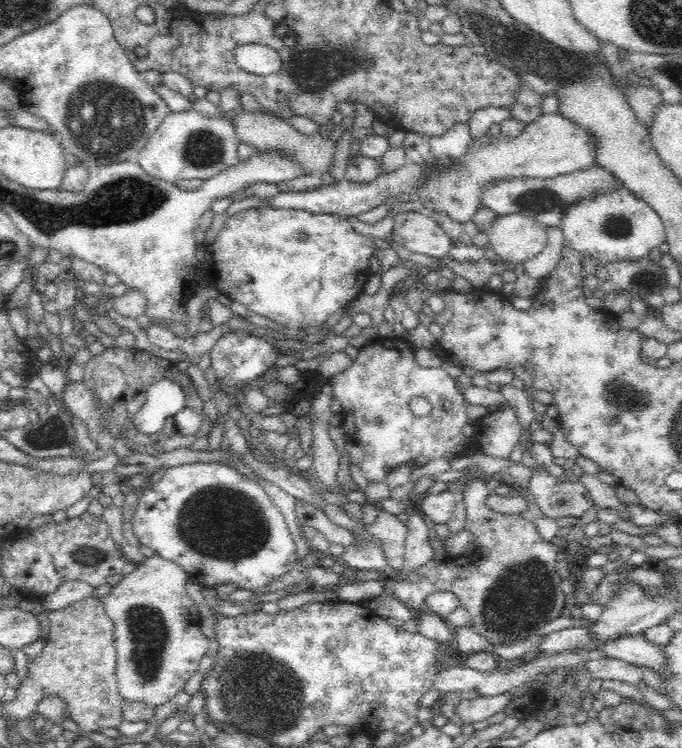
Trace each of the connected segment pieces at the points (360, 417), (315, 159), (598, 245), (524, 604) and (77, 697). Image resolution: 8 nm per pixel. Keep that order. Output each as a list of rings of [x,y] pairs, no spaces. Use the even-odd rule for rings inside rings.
[[[369,339],[358,349],[356,360],[328,381],[333,382],[333,400],[339,402],[343,408],[340,416],[344,432],[351,440],[362,445],[364,457],[359,468],[367,482],[377,483],[385,480],[388,474],[403,463],[408,463],[412,469],[419,469],[440,458],[452,461],[465,456],[464,448],[468,439],[463,435],[463,428],[466,424],[475,426],[475,422],[470,420],[466,411],[468,403],[464,402],[464,397],[456,386],[456,379],[452,379],[442,367],[418,365],[416,358],[400,341]],[[416,396],[430,402],[431,411],[428,415],[418,417],[410,411],[410,400]],[[445,400],[451,401],[450,410],[442,408]]]
[[[242,106],[231,110],[233,114],[233,127],[236,138],[244,144],[251,144],[257,152],[283,152],[289,158],[293,158],[308,175],[318,174],[319,176],[330,173],[330,168],[334,166],[334,152],[336,152],[337,142],[322,135],[306,136],[292,127],[288,119],[261,111],[247,112]]]
[[[626,187],[604,191],[592,198],[572,203],[564,212],[559,230],[568,246],[580,256],[592,257],[602,264],[646,258],[650,250],[666,242],[662,219]]]
[[[468,477],[464,486],[464,493],[461,499],[466,505],[466,520],[464,530],[475,536],[477,546],[464,556],[449,557],[442,560],[432,560],[414,572],[408,573],[404,580],[394,578],[390,582],[390,588],[395,599],[400,599],[414,615],[424,608],[424,599],[436,592],[454,593],[461,606],[470,613],[470,627],[476,634],[484,636],[488,640],[488,653],[493,654],[490,648],[494,644],[509,644],[515,640],[523,639],[529,636],[527,632],[542,628],[545,624],[566,614],[564,609],[564,594],[567,590],[566,581],[564,581],[557,572],[556,556],[560,552],[560,542],[550,543],[544,540],[536,525],[525,520],[521,514],[504,515],[490,510],[486,505],[488,496],[491,492],[487,489],[486,483],[478,477]]]
[[[88,596],[66,608],[44,611],[48,611],[49,620],[49,631],[44,637],[46,644],[40,656],[29,659],[27,662],[28,672],[20,680],[17,697],[12,702],[4,703],[2,712],[6,717],[7,728],[15,726],[19,721],[33,719],[42,696],[50,696],[50,694],[57,694],[67,704],[68,717],[82,731],[98,732],[102,728],[116,728],[123,722],[123,700],[116,683],[117,652],[113,641],[113,624],[104,610],[102,599]]]

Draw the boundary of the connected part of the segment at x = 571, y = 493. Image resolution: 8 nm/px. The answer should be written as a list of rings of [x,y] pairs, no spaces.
[[[546,470],[532,472],[529,493],[546,518],[556,520],[570,517],[578,519],[593,506],[588,489],[570,482],[562,483]]]

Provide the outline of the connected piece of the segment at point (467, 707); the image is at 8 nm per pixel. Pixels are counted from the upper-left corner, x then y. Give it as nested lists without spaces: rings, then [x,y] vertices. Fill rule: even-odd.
[[[510,693],[473,699],[462,697],[456,706],[456,715],[464,724],[483,726],[488,718],[506,711],[508,702]]]

